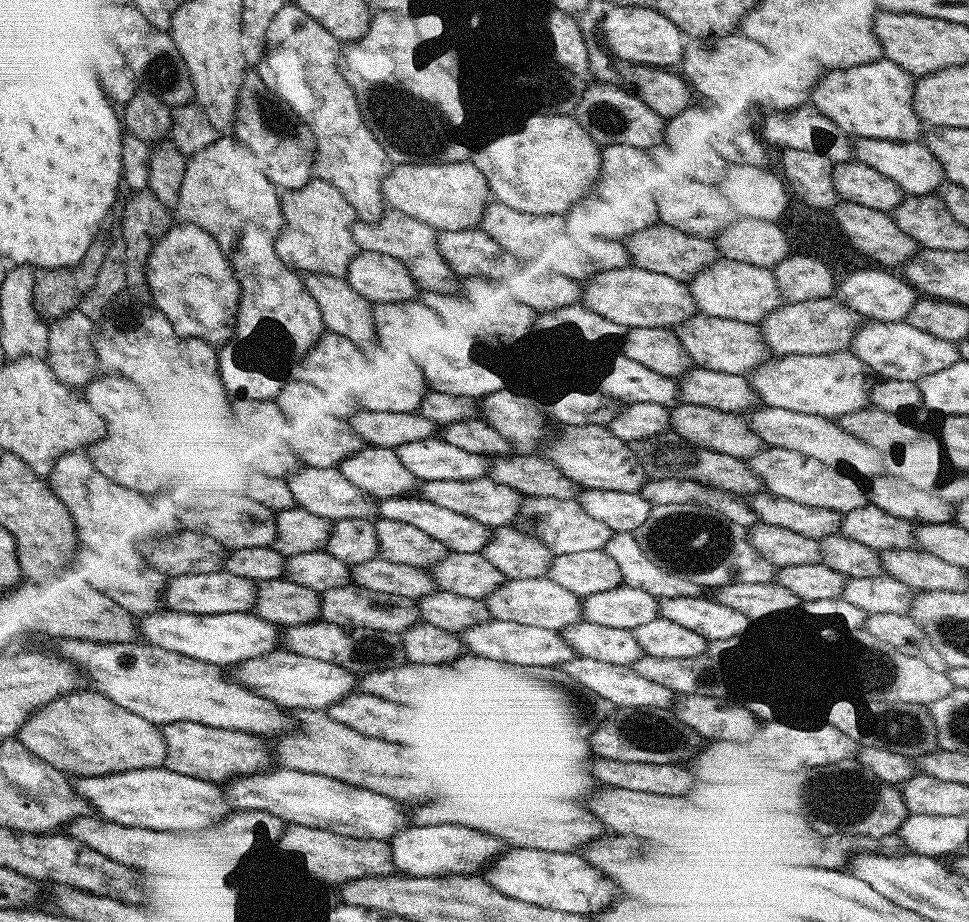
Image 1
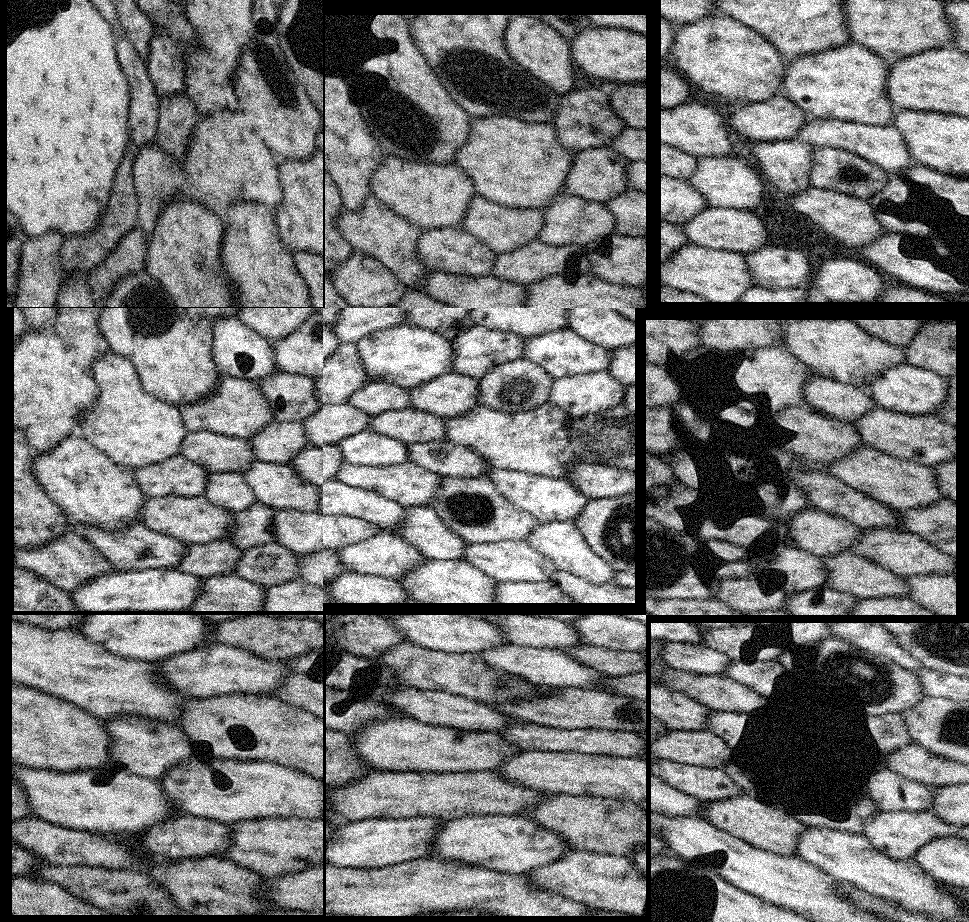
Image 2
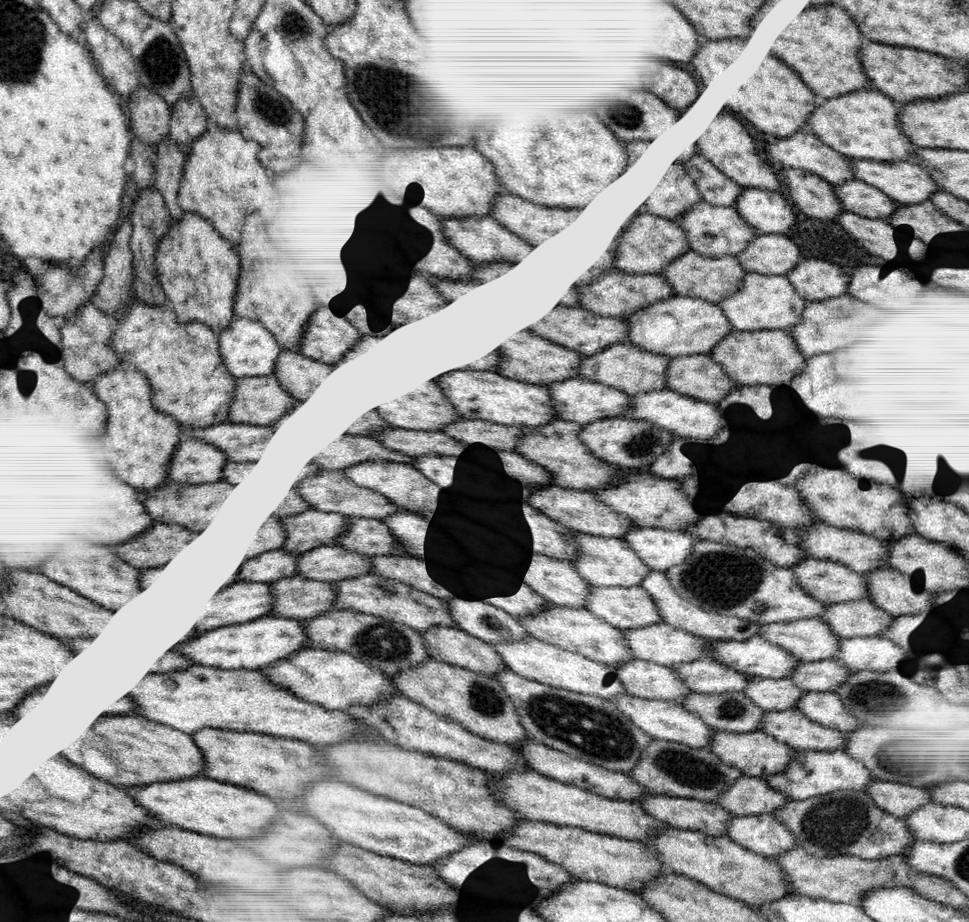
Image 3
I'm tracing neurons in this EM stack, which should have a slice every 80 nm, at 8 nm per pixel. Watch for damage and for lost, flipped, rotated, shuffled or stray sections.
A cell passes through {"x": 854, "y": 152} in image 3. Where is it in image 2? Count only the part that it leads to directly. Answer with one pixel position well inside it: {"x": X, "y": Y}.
{"x": 848, "y": 83}

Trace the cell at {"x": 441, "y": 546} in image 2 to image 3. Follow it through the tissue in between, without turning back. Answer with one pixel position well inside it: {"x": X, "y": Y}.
{"x": 554, "y": 579}

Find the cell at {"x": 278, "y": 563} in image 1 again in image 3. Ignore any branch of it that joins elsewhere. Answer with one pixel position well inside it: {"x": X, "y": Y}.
{"x": 270, "y": 566}

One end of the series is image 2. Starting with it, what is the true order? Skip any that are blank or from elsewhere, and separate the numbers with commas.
2, 1, 3

